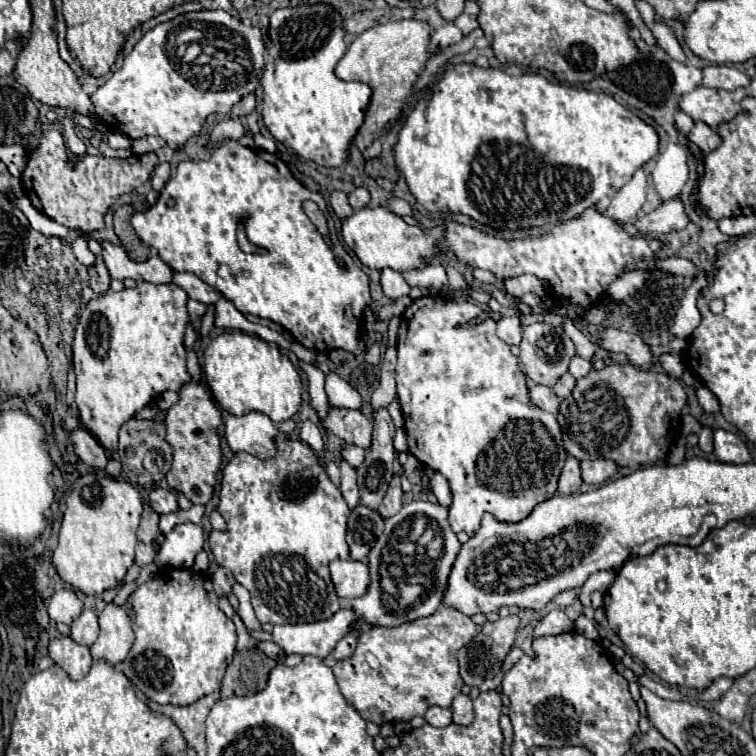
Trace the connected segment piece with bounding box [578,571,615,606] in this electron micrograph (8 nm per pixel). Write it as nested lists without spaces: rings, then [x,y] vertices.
[[[598,571],[589,576],[588,580],[582,586],[578,598],[584,606],[590,606],[590,594],[595,590],[602,593],[606,592],[611,584],[614,582],[615,575],[614,571]]]

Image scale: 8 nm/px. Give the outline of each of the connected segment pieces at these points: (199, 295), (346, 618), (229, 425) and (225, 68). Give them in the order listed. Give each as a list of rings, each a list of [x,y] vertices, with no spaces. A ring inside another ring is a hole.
[[[172,272],[172,284],[182,288],[192,300],[198,300],[204,304],[216,304],[222,296],[216,288],[208,286],[192,272]]]
[[[340,610],[330,620],[320,620],[312,624],[274,626],[272,640],[284,650],[284,654],[310,654],[326,658],[334,650],[336,642],[350,632],[352,620],[352,610]]]
[[[250,412],[244,416],[228,416],[224,428],[232,452],[248,452],[262,460],[270,460],[276,454],[276,436],[280,432],[266,414]]]
[[[200,10],[192,14],[176,16],[170,22],[158,24],[148,30],[134,50],[124,58],[124,66],[112,74],[112,78],[102,84],[90,98],[100,116],[102,124],[112,132],[122,132],[128,138],[160,136],[174,150],[180,150],[188,138],[196,136],[206,118],[214,112],[230,112],[230,108],[244,96],[254,94],[260,80],[258,74],[264,68],[264,42],[260,28],[246,26],[238,18],[224,10]],[[196,40],[202,46],[202,54],[192,64],[182,64],[182,54],[178,48]]]

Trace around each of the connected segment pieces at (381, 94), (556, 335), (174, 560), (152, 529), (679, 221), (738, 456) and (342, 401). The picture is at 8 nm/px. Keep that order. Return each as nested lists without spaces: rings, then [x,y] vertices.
[[[398,20],[398,22],[386,22],[380,26],[374,26],[348,46],[348,52],[336,66],[336,76],[340,80],[358,80],[366,82],[372,88],[372,100],[364,118],[364,124],[360,132],[354,138],[354,144],[364,150],[368,148],[376,138],[388,132],[392,122],[398,118],[406,98],[412,94],[412,86],[416,84],[420,72],[424,70],[426,62],[430,60],[430,34],[432,28],[428,22],[422,20]]]
[[[530,324],[524,328],[522,342],[520,342],[520,366],[528,378],[532,378],[536,384],[554,386],[558,378],[568,370],[570,358],[574,356],[574,344],[564,334],[562,326],[550,326],[550,324]]]
[[[178,524],[170,534],[166,534],[166,542],[159,546],[156,554],[158,568],[192,568],[196,554],[204,548],[206,534],[198,524]]]
[[[144,506],[144,516],[142,516],[142,522],[140,522],[140,528],[138,528],[138,540],[144,542],[144,544],[154,544],[156,542],[156,536],[158,536],[158,518],[160,514],[158,512],[152,512],[150,506]]]
[[[676,196],[662,202],[654,212],[644,214],[636,220],[636,228],[642,234],[668,234],[672,230],[682,230],[690,222],[684,202]]]
[[[714,430],[714,454],[720,462],[730,462],[730,464],[746,464],[752,462],[752,454],[746,446],[746,442],[726,430]]]
[[[330,372],[326,376],[326,394],[330,406],[336,408],[352,408],[360,410],[362,408],[362,396],[354,386],[350,386],[344,378],[340,378],[336,372]]]

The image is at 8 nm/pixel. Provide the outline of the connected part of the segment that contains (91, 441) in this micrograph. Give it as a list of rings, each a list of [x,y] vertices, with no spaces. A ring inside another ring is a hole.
[[[78,426],[76,430],[72,430],[70,440],[74,444],[76,454],[82,458],[82,462],[86,462],[92,468],[104,468],[106,466],[108,456],[106,456],[104,446],[84,426]]]

